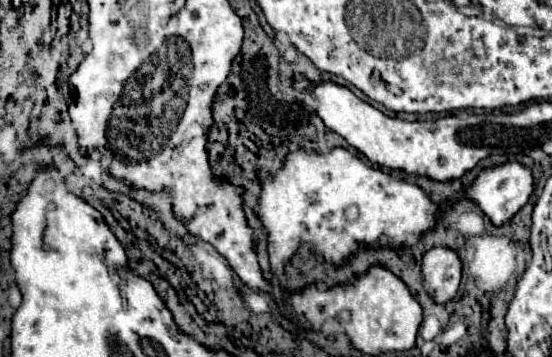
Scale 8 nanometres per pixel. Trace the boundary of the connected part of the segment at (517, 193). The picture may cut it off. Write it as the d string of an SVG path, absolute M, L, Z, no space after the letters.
M506 161L502 165L480 169L476 179L462 189L462 197L468 201L474 201L478 209L490 219L490 223L494 227L500 227L526 205L532 191L534 191L534 175L530 167L524 167L518 161Z

